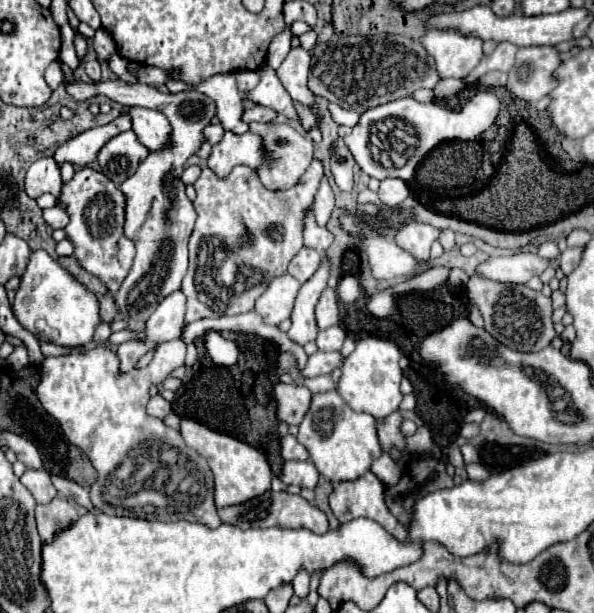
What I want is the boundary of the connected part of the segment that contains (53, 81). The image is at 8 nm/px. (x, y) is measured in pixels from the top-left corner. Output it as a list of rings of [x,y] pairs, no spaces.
[[[52,61],[52,63],[48,65],[48,69],[46,69],[46,83],[48,83],[52,89],[56,89],[62,81],[64,81],[64,77],[62,77],[62,71],[60,71],[60,61]]]

